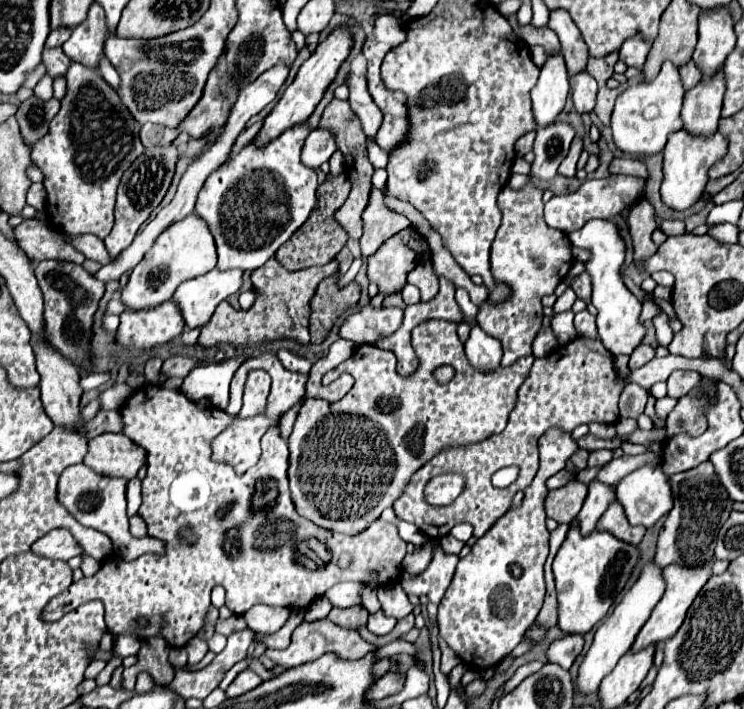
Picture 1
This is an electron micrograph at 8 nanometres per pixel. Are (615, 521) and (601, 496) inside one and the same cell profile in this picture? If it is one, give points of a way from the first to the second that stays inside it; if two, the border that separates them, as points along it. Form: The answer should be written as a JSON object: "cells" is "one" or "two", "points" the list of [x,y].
{"cells":"two","points":[[596,530],[599,519],[609,508],[609,505],[616,500]]}

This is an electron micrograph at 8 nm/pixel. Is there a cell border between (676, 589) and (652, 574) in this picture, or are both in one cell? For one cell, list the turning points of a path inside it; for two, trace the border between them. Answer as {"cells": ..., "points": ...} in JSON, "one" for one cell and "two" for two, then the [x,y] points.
{"cells":"two","points":[[631,650],[639,631],[648,621],[655,605],[661,600],[665,592],[666,579],[663,575],[663,568]]}

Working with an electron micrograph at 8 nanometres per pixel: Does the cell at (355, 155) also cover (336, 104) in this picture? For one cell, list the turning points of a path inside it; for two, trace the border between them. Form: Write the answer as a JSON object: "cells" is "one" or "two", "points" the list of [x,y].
{"cells":"one","points":[[346,130]]}

